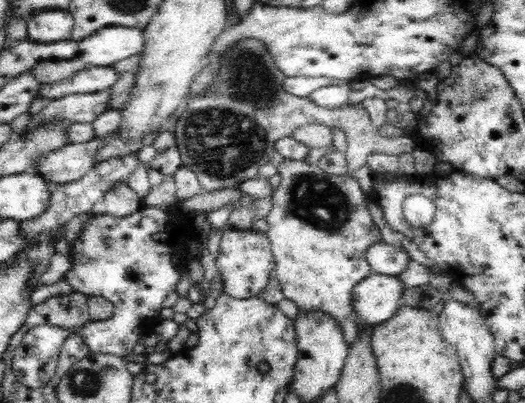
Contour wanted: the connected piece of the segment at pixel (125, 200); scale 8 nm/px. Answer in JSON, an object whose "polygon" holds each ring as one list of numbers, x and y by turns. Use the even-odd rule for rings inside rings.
{"polygon":[[120,181,110,187,106,194,103,194,103,200,98,210,114,217,124,218,126,215,140,210,140,207,143,206,142,200,143,198,140,198,126,181]]}

